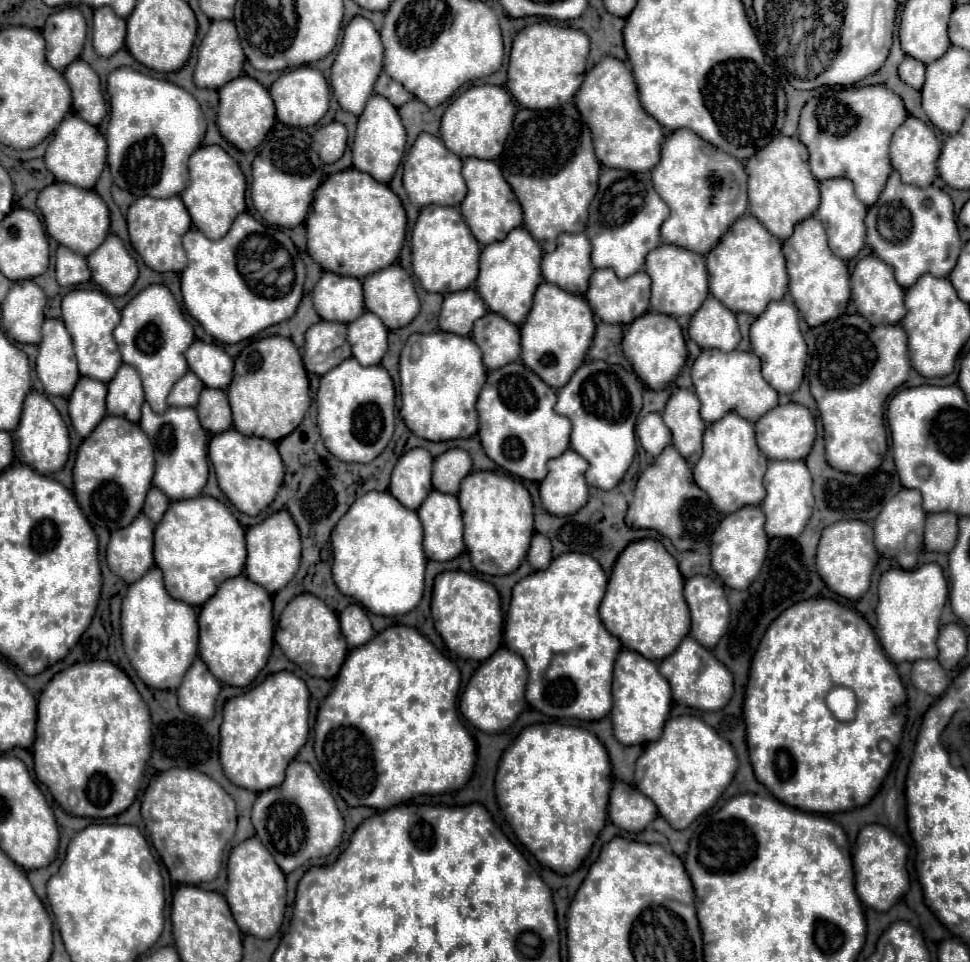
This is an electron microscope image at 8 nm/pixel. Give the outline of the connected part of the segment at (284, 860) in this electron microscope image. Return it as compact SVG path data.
M293 760L287 766L285 782L281 786L257 796L251 822L255 826L255 836L271 856L275 856L275 862L285 874L297 870L307 860L331 854L343 836L343 818L333 796L327 792L315 770L307 762L299 760Z

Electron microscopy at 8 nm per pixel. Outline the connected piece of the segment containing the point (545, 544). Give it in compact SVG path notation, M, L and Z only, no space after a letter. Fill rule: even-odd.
M543 534L533 536L527 560L533 566L533 570L547 568L547 564L551 562L551 542L549 542L547 536L543 536Z

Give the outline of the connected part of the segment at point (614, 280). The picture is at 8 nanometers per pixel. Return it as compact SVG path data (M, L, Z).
M605 268L605 270L595 270L591 274L591 284L585 292L585 298L591 304L593 312L603 322L631 324L631 320L649 310L649 288L651 288L651 278L647 276L647 272L637 272L627 280L619 280L611 268Z

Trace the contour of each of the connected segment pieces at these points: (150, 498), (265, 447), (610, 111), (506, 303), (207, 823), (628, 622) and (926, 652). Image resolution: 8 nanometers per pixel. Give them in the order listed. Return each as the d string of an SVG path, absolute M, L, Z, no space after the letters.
M151 488L151 492L147 494L147 500L145 500L145 506L143 506L143 514L151 520L151 522L159 522L165 514L169 506L169 498L163 496L163 492L159 492L159 488Z
M235 428L211 438L209 460L213 464L219 488L239 512L249 516L257 516L265 510L283 482L283 462L277 452L277 444L255 436L243 436Z
M605 56L595 64L575 94L575 104L591 128L595 154L599 162L607 168L627 168L633 172L645 172L655 168L659 162L659 148L663 140L661 124L649 116L637 96L637 86L631 70L625 62Z
M513 228L503 240L487 244L479 258L479 276L475 288L491 312L501 314L513 324L521 324L531 310L533 292L541 284L541 248L523 228Z
M191 768L159 772L143 794L141 816L173 882L201 884L217 878L223 848L235 836L237 812L233 798L215 780Z
M635 540L617 558L605 598L599 606L605 628L633 652L649 660L669 656L689 632L689 608L683 600L683 576L677 560L665 550L659 540Z
M927 562L913 570L889 568L881 574L877 594L877 636L891 662L915 662L921 658L937 658L939 618L947 602L947 580L937 562Z

